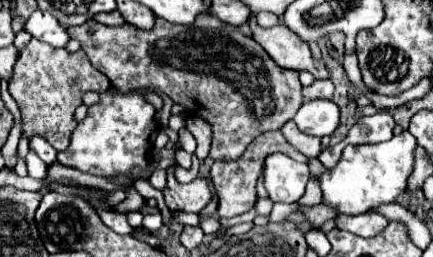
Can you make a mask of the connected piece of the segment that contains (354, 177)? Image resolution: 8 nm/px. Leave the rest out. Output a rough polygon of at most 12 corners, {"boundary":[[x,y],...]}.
{"boundary":[[417,142],[347,146],[309,160],[323,204],[363,214],[407,190]]}

